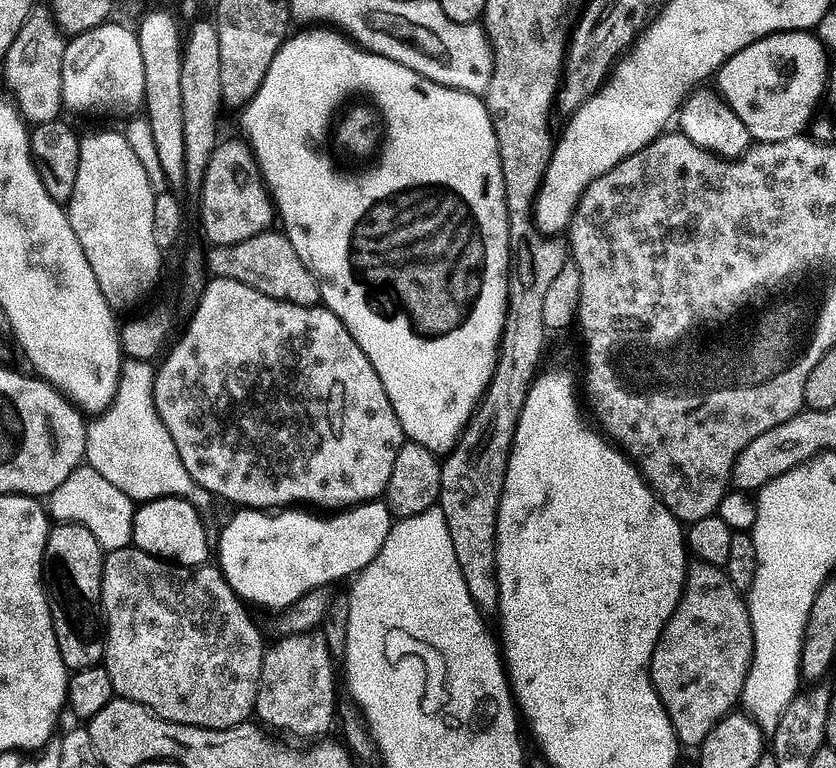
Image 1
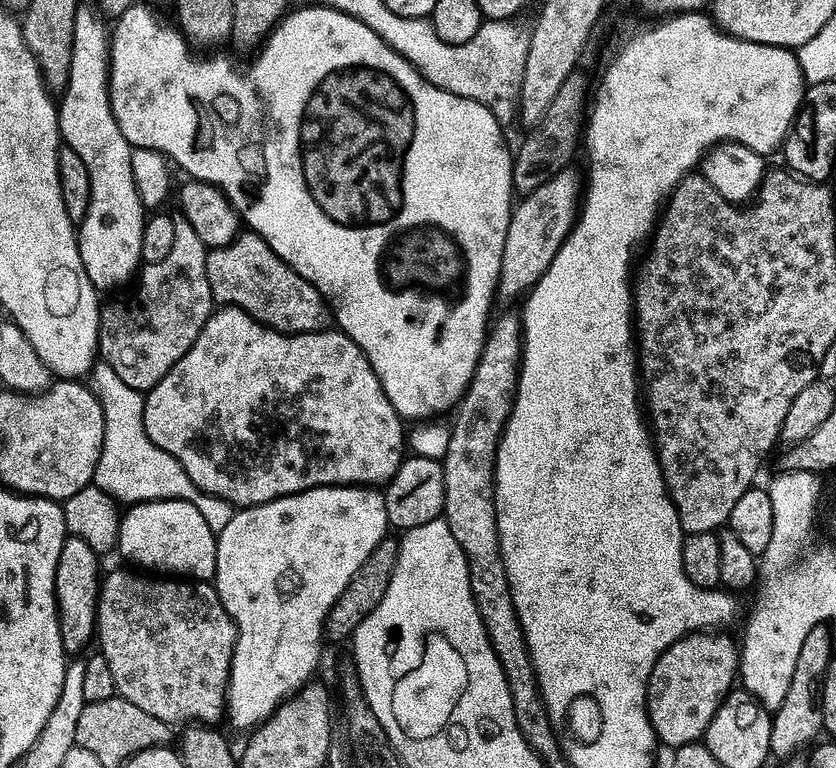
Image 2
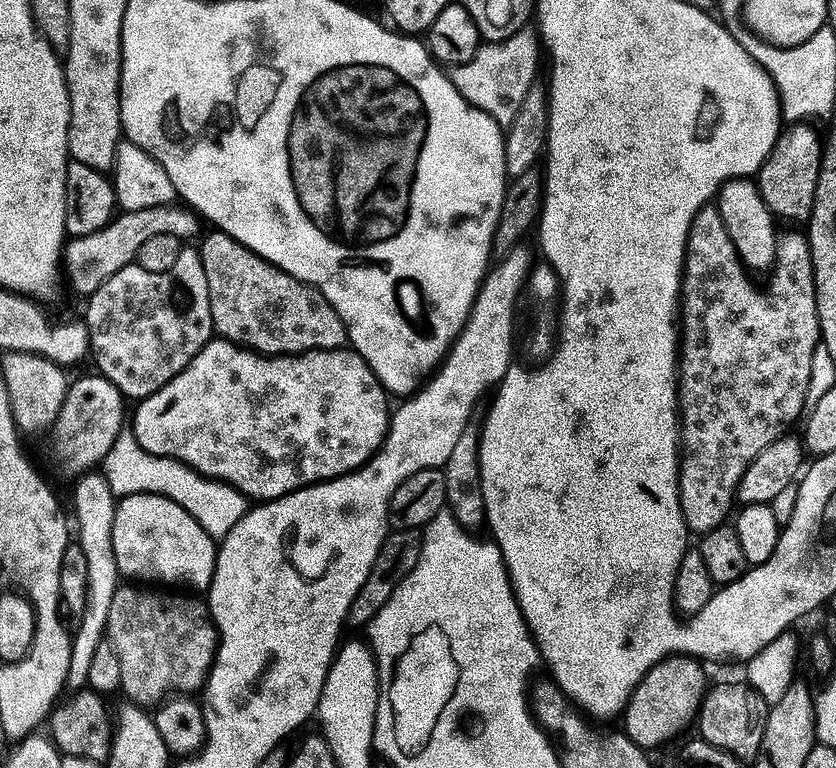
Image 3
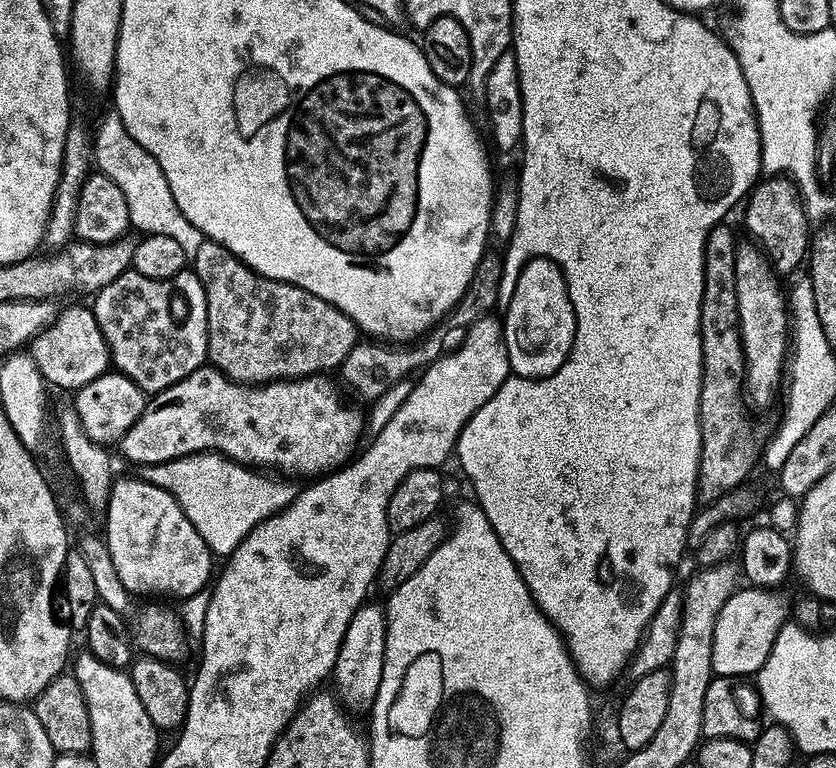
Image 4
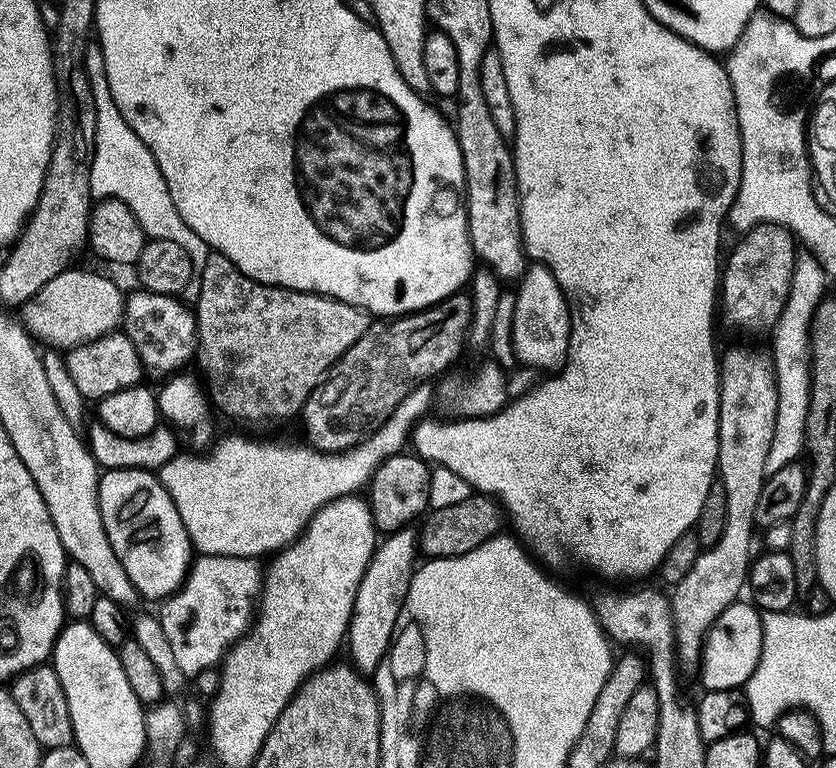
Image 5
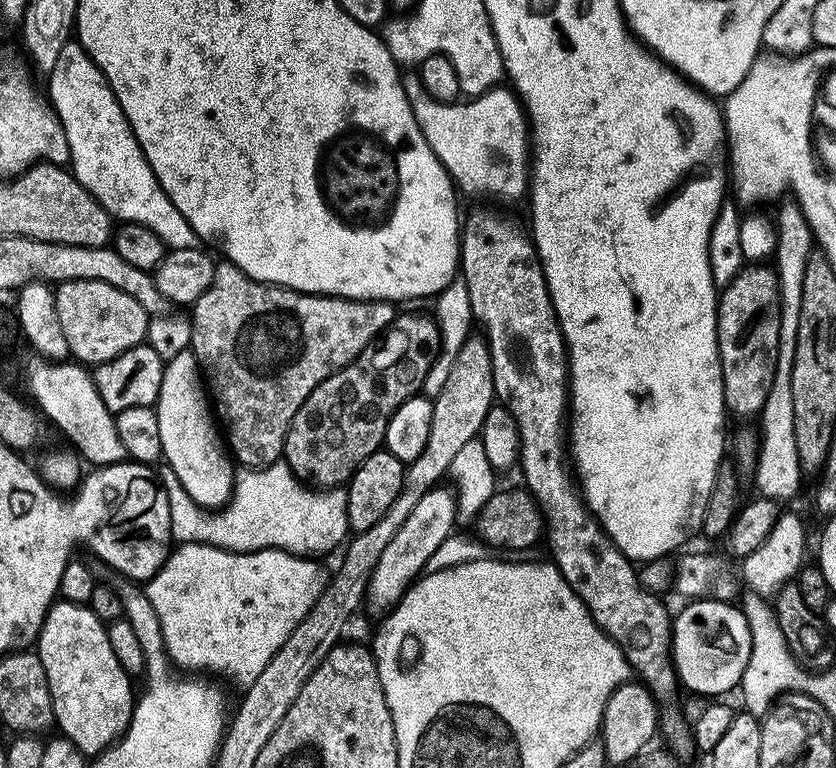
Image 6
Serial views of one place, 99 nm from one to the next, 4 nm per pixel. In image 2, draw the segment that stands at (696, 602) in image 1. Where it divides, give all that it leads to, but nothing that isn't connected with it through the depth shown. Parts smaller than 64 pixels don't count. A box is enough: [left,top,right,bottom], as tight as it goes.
[648,634,741,750]

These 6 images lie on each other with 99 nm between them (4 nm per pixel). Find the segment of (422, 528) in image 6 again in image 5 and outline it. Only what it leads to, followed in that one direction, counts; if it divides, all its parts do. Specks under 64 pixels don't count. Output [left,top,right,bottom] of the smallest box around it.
[346,529,419,676]

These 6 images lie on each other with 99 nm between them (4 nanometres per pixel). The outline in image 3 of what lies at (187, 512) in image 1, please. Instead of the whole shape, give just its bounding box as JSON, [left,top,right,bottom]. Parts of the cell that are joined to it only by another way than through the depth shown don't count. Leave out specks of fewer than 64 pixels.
[114,496,217,589]

